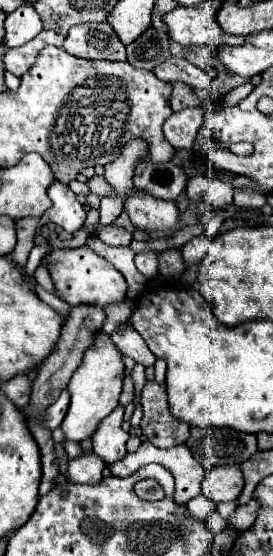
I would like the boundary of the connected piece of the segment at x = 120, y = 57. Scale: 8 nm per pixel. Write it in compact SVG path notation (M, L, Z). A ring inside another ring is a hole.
M106 21L72 27L64 41L64 49L82 59L126 61L126 47Z

